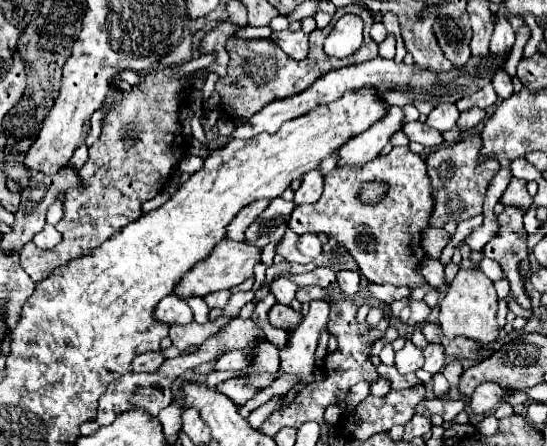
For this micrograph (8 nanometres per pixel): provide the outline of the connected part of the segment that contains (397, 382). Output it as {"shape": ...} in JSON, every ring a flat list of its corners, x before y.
{"shape":[[380,364,377,366,377,372,391,381,391,389,411,389,415,385,423,385,417,375,401,375,395,366]]}

